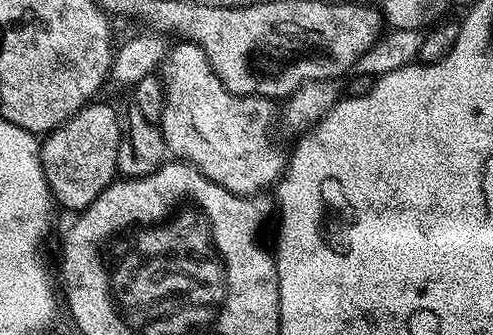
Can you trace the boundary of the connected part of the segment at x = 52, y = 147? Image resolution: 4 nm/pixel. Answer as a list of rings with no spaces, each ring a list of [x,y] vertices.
[[[88,103],[41,141],[43,174],[51,196],[67,209],[88,209],[117,177],[119,115],[116,106]]]

